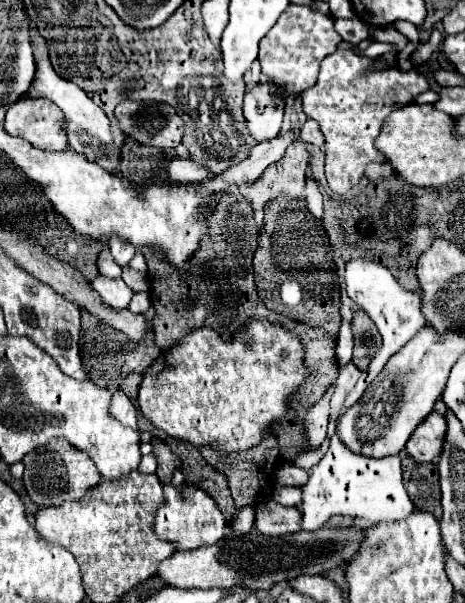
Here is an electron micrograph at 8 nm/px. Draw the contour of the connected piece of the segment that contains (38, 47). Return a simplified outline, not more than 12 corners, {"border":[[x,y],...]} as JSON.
{"border":[[30,28],[36,80],[68,116],[68,142],[88,162],[118,174],[120,148],[108,116],[48,60],[48,42]]}

